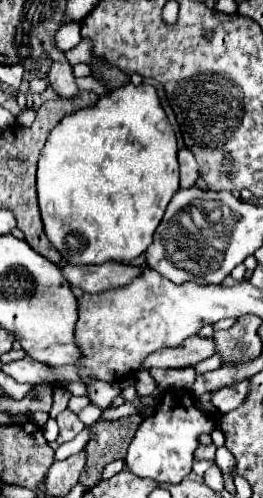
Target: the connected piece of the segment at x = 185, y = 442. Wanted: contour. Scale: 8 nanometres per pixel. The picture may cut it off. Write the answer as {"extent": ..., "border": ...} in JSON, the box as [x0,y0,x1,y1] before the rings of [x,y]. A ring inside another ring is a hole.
{"extent":[126,392,216,482],"border":[[[170,392],[162,398],[160,410],[144,418],[144,422],[138,426],[126,454],[126,466],[132,474],[138,478],[152,478],[156,482],[182,482],[192,472],[194,462],[194,450],[198,448],[198,436],[210,434],[216,428],[214,420],[196,408],[194,398],[190,392]],[[180,402],[188,402],[186,406],[180,406]]]}

